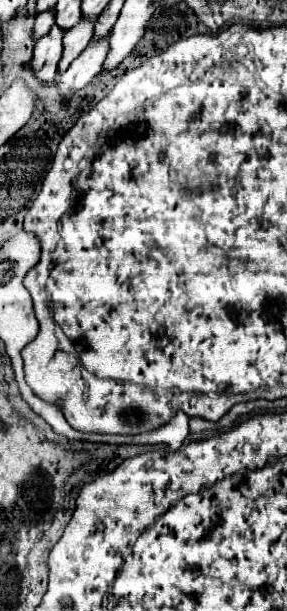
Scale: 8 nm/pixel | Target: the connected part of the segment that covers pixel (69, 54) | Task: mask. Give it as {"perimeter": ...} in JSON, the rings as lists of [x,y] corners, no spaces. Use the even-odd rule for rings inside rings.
{"perimeter":[[[84,17],[80,19],[72,29],[66,31],[64,35],[64,53],[62,59],[58,63],[58,71],[66,71],[66,67],[78,57],[78,53],[82,53],[82,47],[86,47],[86,43],[90,43],[94,35],[94,19]]]}

